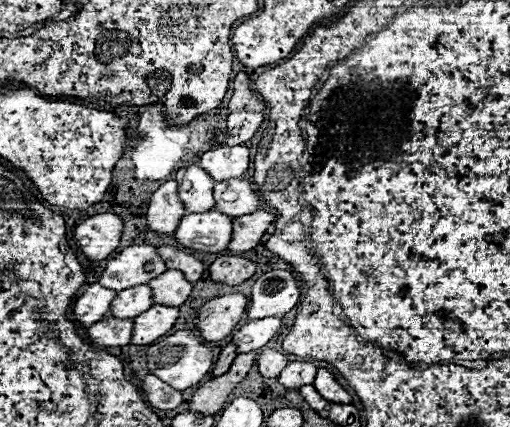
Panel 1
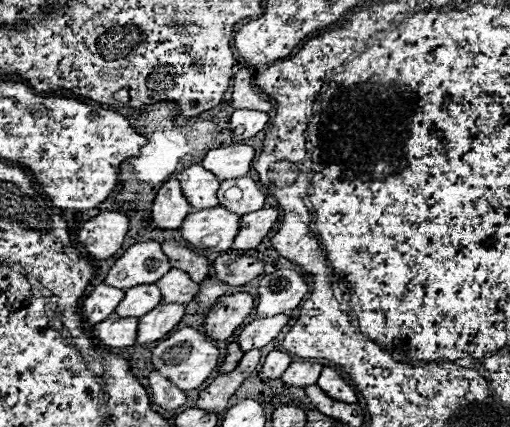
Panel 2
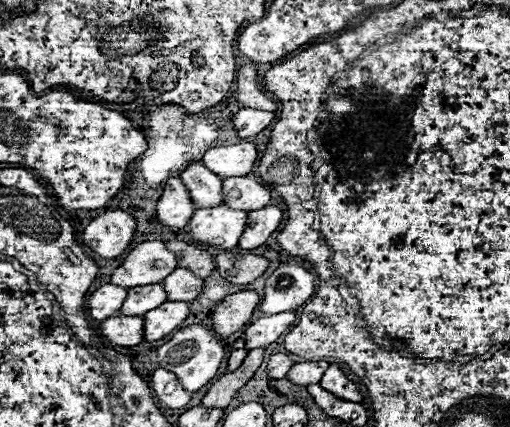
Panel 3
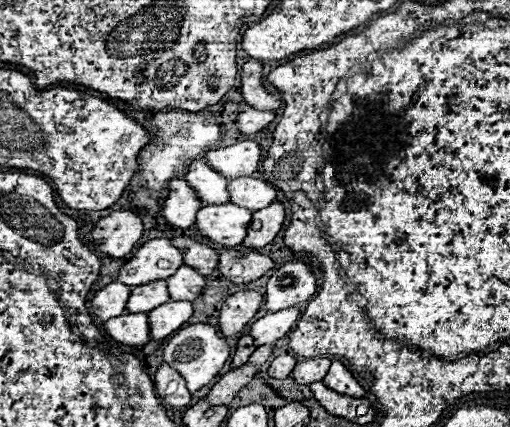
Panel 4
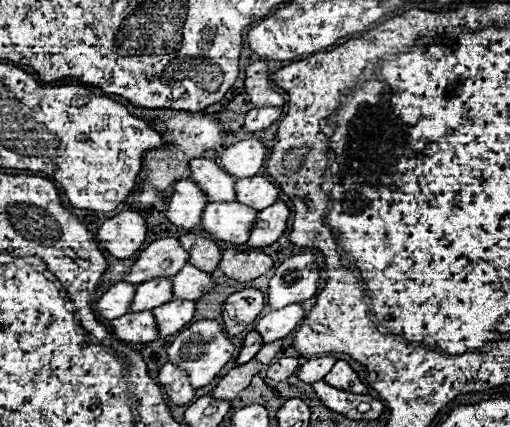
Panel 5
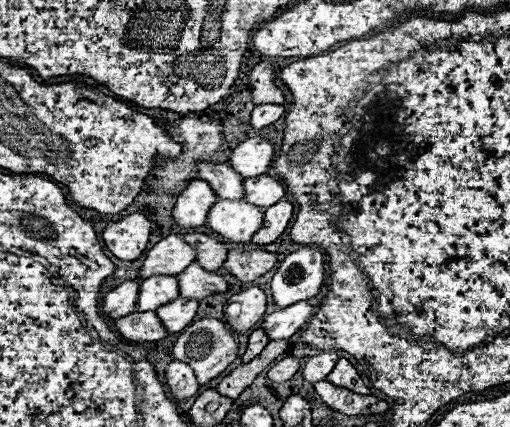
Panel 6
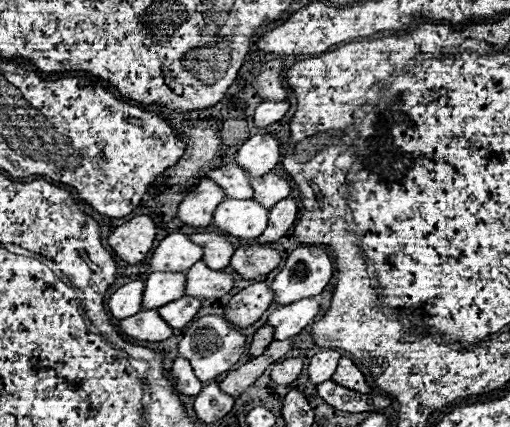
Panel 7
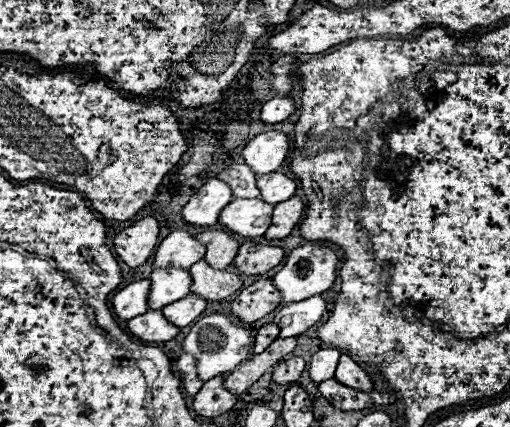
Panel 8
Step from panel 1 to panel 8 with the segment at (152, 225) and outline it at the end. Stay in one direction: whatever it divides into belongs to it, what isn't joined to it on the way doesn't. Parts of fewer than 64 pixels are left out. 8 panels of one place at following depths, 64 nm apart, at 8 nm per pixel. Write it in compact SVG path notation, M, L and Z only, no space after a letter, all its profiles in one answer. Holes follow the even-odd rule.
M212 178L188 200L182 208L182 216L196 226L212 226L218 222L220 208L224 208L228 200L234 200L232 188L226 182Z

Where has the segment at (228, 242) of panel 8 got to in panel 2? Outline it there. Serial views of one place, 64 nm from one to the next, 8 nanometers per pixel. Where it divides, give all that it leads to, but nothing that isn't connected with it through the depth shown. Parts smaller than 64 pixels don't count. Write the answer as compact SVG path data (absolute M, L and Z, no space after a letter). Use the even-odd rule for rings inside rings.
M164 242L162 250L168 254L172 268L180 268L180 270L188 272L192 280L202 282L208 276L210 262L206 256L200 256L200 254L192 252L188 246L182 246L178 242Z

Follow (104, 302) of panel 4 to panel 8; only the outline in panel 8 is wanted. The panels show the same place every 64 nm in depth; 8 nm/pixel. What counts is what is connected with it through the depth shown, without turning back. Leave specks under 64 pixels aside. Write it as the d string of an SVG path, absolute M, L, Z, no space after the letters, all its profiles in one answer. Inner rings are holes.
M138 280L128 284L112 298L114 314L122 320L130 320L140 312L148 312L148 292L150 280Z

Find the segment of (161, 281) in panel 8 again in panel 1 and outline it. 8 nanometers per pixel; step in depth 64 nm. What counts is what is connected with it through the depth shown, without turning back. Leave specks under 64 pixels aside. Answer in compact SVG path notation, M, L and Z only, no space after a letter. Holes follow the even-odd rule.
M148 284L132 286L126 290L120 290L116 300L110 306L110 314L116 318L134 318L140 316L140 312L146 312L152 308L152 290Z

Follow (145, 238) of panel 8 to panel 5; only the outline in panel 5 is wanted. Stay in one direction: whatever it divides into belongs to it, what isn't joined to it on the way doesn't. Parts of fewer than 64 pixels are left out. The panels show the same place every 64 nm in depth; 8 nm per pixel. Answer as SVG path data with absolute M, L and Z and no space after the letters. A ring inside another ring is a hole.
M122 212L100 226L98 240L114 258L124 260L142 248L146 230L146 222L138 212Z

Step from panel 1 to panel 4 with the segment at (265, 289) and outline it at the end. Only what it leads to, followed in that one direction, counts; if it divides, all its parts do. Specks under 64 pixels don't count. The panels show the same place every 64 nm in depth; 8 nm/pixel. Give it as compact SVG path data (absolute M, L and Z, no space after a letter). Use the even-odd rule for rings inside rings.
M292 260L280 266L266 286L264 306L270 312L278 312L290 306L308 302L316 292L316 276L302 260Z

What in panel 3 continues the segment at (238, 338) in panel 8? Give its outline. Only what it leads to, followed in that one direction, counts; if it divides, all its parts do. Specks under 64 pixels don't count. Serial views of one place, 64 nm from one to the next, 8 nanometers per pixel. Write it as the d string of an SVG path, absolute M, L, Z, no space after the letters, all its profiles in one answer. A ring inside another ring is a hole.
M192 324L192 326L176 330L174 336L158 348L158 364L162 368L174 372L178 376L180 384L188 392L196 392L204 384L208 384L216 376L224 356L226 356L226 350L224 350L222 342L216 338L212 328L208 328L204 324Z

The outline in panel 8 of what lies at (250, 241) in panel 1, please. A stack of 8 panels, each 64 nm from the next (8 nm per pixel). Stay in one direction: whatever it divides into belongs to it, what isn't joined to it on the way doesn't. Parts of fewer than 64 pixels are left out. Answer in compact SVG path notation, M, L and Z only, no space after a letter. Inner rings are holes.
M292 196L280 204L274 206L274 214L272 214L272 226L268 228L268 232L264 234L268 240L280 240L286 238L296 224L300 222L300 218L304 216L304 200L298 196Z

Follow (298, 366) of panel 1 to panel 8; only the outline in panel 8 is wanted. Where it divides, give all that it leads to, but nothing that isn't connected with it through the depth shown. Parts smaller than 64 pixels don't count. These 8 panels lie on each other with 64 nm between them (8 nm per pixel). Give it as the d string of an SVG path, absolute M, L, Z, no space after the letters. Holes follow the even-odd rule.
M336 348L318 350L310 360L310 378L314 382L324 382L328 378L334 378L338 358L340 358L340 352Z

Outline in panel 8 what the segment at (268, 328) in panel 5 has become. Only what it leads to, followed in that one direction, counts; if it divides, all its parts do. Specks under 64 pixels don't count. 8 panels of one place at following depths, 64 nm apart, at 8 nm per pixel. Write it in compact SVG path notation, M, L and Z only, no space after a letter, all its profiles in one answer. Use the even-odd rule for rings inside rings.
M310 296L300 302L282 306L276 312L274 324L280 324L280 338L300 336L310 326L318 324L326 312L326 302L322 296Z

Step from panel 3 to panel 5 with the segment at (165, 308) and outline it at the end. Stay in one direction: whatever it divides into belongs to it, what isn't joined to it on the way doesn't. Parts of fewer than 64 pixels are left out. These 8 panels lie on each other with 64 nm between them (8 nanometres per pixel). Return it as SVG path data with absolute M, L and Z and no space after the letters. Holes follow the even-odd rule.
M170 300L162 306L158 306L156 310L152 310L158 320L160 338L182 330L192 320L194 308L196 308L196 304L190 300Z

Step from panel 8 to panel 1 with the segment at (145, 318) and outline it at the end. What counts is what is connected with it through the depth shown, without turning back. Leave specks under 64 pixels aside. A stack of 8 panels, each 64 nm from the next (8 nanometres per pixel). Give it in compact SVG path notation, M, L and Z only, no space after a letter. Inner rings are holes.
M106 316L104 320L100 320L88 328L88 338L100 346L128 346L132 340L132 318L120 320L114 316Z

